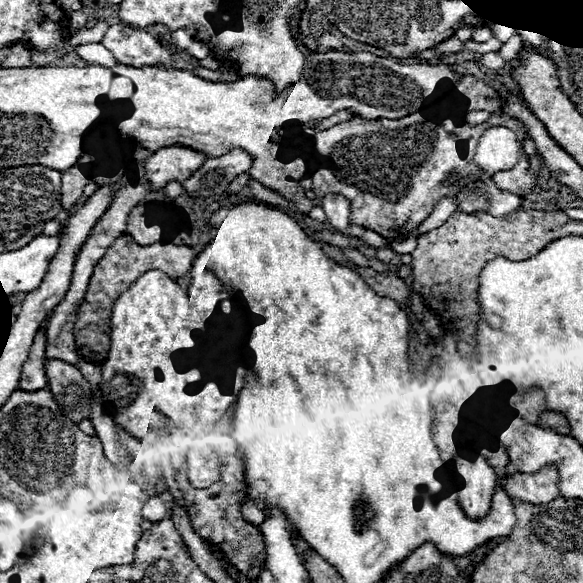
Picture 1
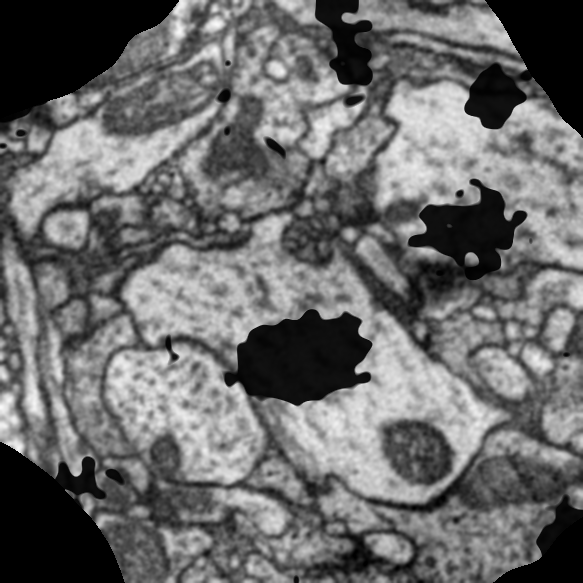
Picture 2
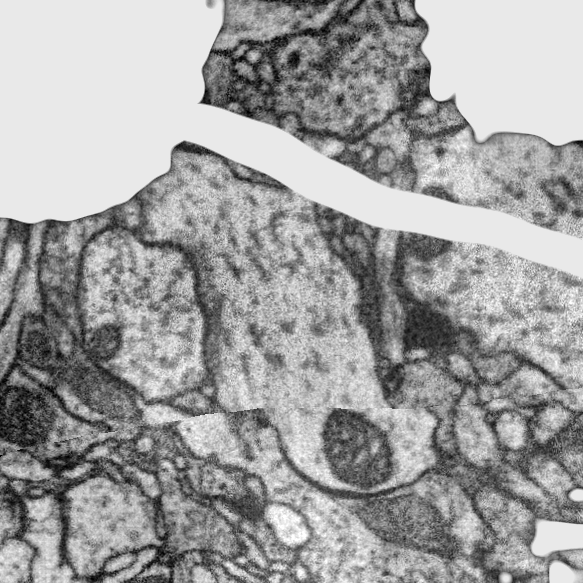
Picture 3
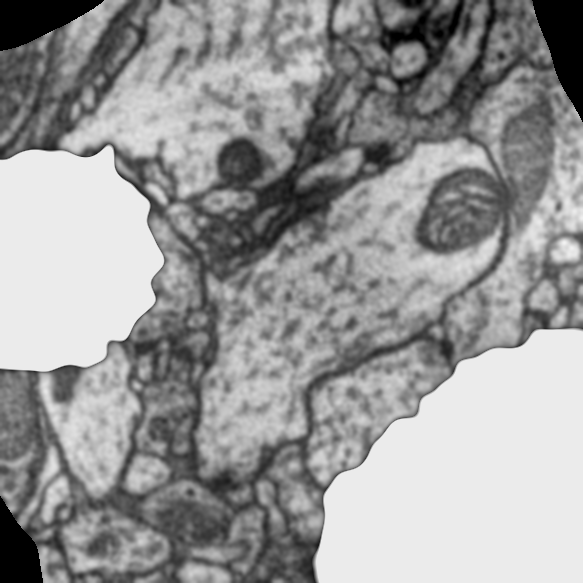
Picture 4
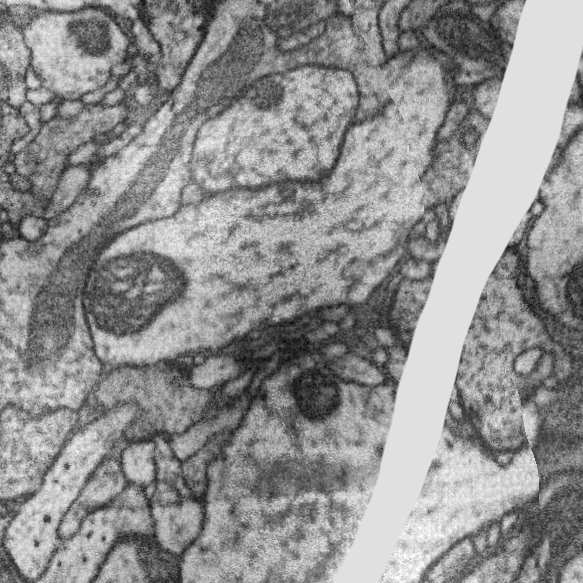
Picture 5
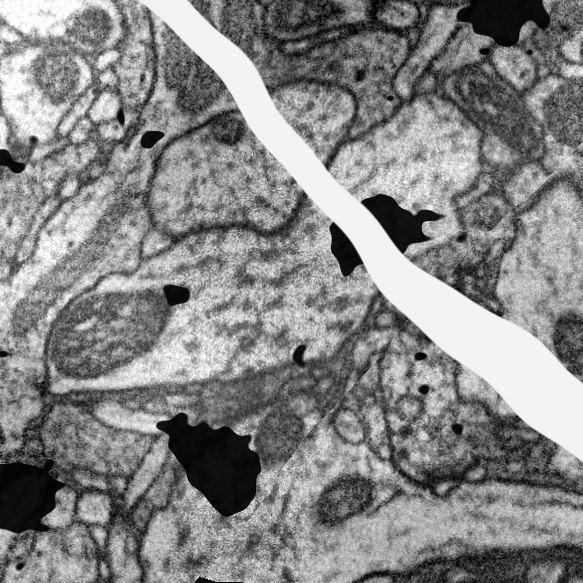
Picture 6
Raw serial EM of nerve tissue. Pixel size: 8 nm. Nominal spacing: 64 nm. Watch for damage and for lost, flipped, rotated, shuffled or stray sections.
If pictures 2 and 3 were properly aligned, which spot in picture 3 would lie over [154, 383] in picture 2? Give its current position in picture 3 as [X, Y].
[131, 271]

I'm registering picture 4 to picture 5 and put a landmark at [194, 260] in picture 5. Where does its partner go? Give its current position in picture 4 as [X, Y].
[403, 262]

